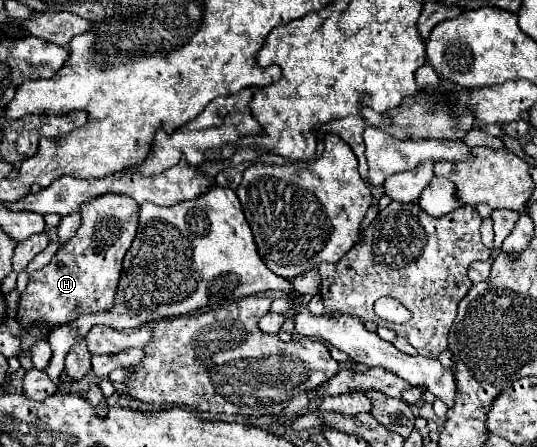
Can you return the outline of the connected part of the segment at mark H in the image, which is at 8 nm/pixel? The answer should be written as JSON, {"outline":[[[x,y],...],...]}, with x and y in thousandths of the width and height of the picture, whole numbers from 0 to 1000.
{"outline":[[[223,434],[186,438],[149,465],[153,506],[78,604],[56,613],[48,649],[37,658],[30,720],[37,734],[108,734],[145,707],[201,698],[212,689],[216,644],[227,613],[227,582],[257,510],[257,456]]]}

